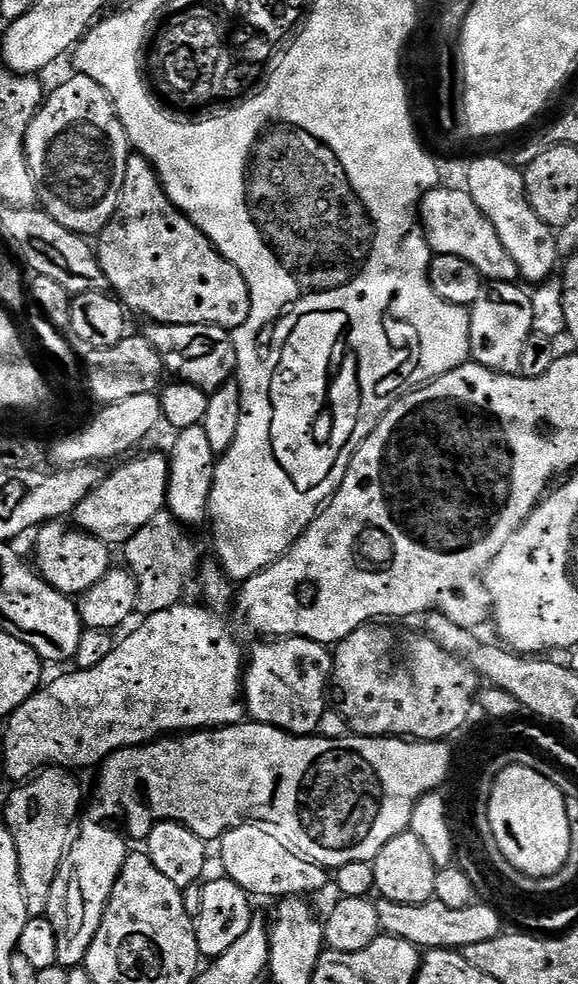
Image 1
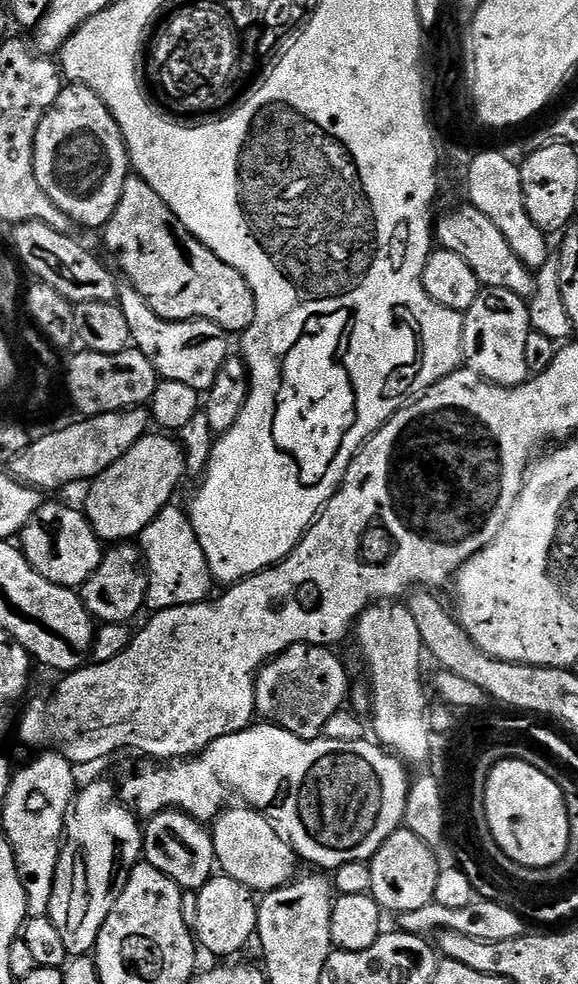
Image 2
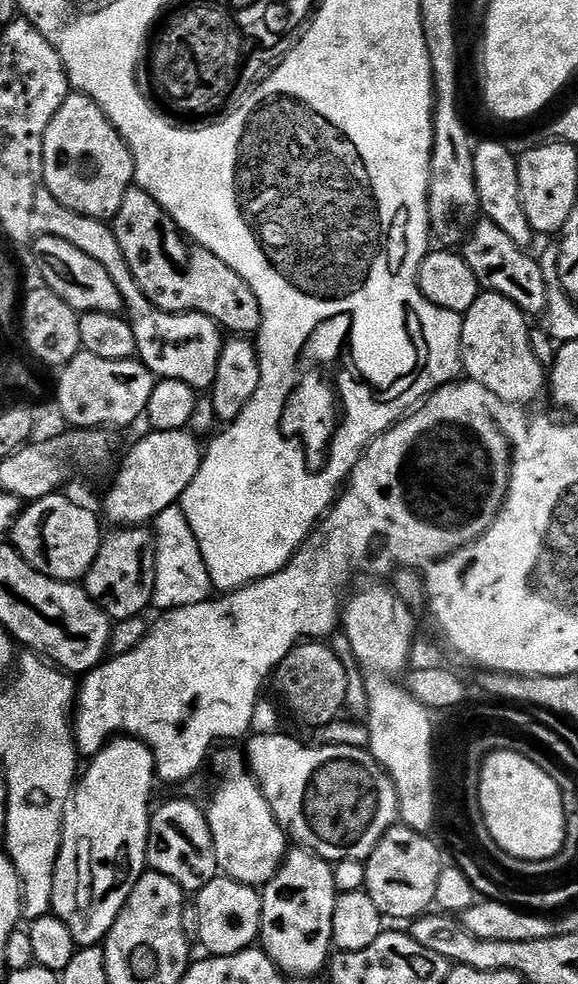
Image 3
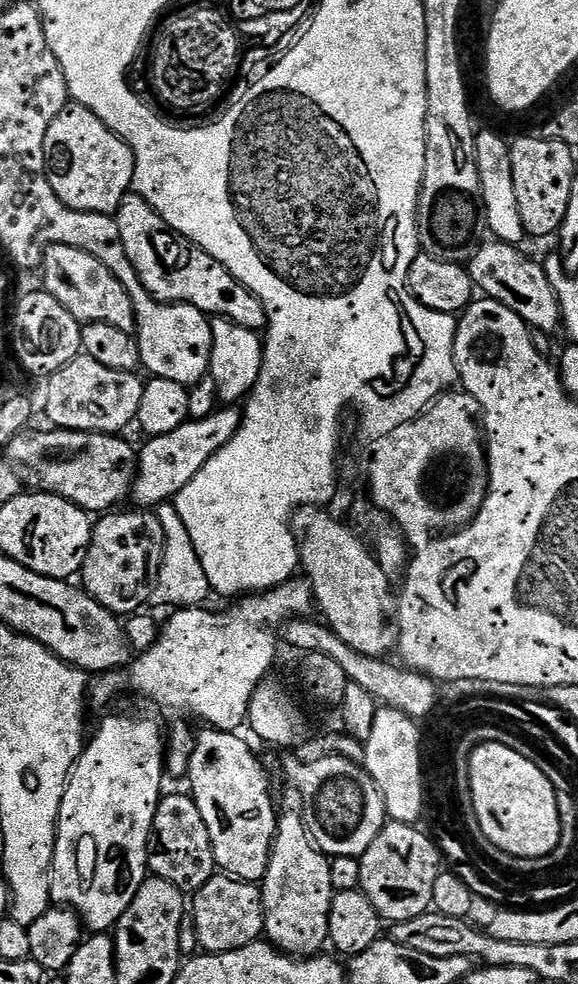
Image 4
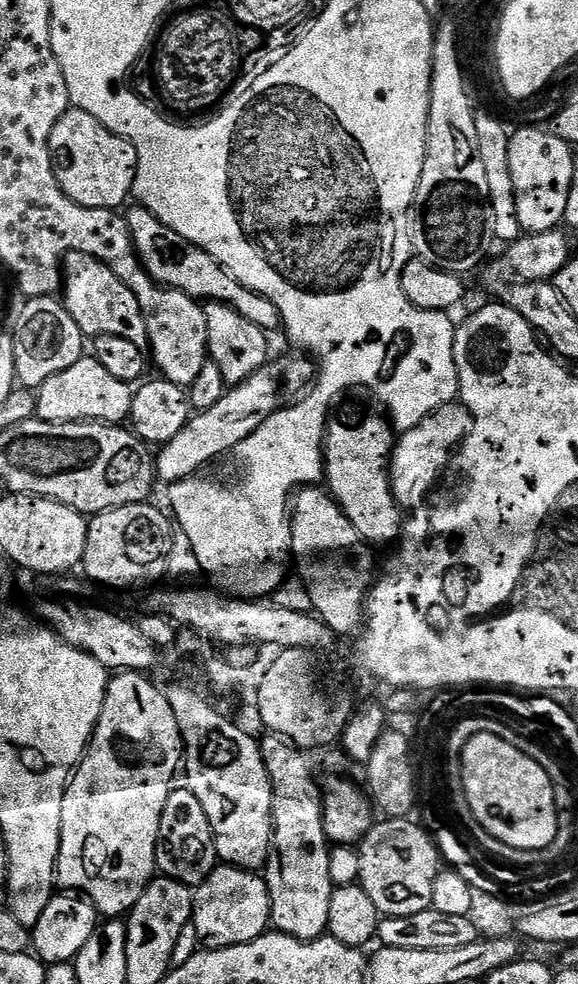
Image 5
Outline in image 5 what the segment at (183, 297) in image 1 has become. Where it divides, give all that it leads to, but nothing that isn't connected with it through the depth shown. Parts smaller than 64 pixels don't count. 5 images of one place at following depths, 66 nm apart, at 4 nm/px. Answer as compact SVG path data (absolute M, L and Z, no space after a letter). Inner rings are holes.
M131 208L127 209L126 219L132 235L132 245L140 255L142 267L152 275L156 283L178 290L194 300L230 306L238 310L242 318L250 318L250 322L254 322L254 326L258 326L263 332L272 334L275 333L275 328L277 331L281 327L278 306L274 306L270 298L242 286L242 282L233 278L206 249L190 243L186 238L182 238L182 234L170 230L170 226L160 221L149 208Z

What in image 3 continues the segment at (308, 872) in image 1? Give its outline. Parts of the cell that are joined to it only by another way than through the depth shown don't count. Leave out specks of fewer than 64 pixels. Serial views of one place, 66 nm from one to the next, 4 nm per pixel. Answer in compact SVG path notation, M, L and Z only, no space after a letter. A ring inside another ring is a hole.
M224 752L216 764L224 781L217 786L212 801L206 804L210 834L214 838L216 867L229 880L253 886L266 885L284 865L284 857L290 851L289 837L276 821L255 776L246 767L245 757L241 753L239 756L236 752Z

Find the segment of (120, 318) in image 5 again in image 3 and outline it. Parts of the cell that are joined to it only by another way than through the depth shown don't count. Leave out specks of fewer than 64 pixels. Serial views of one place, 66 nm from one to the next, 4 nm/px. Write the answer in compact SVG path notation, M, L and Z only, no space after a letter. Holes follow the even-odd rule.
M43 236L38 238L30 248L36 255L36 268L45 285L51 288L72 307L76 313L101 312L102 314L120 314L124 312L122 294L118 294L118 286L114 286L114 278L106 274L106 266L102 262L94 262L90 254L82 254L78 246L70 246L62 238Z

